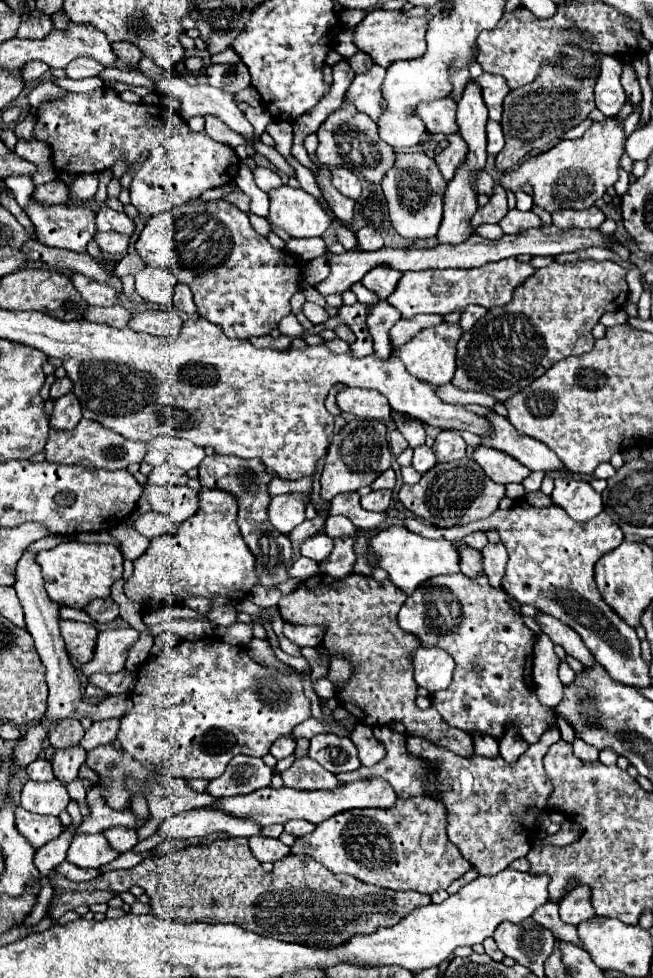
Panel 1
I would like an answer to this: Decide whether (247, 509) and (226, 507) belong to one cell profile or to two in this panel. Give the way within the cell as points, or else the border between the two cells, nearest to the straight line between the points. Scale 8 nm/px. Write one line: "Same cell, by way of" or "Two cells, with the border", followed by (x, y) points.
Two cells, with the border (202, 489), (223, 490), (234, 496), (237, 500), (238, 513), (236, 522), (238, 523), (240, 534), (242, 534), (246, 544), (256, 557), (256, 563)

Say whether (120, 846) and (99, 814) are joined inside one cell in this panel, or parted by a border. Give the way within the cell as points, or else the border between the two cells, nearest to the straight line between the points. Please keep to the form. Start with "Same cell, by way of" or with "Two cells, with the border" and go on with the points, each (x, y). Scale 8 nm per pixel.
Two cells, with the border (104, 833), (106, 830), (114, 828), (114, 826), (138, 827)

